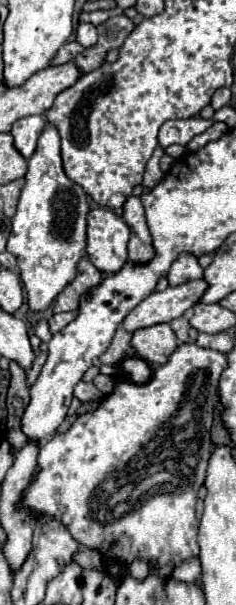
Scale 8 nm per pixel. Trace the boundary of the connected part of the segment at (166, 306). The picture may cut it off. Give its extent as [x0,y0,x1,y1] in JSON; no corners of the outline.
[123,279,207,333]

